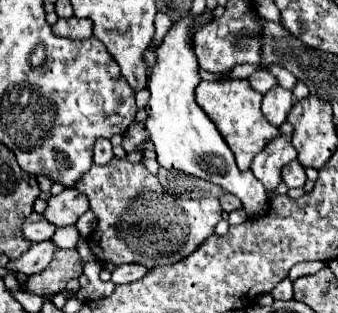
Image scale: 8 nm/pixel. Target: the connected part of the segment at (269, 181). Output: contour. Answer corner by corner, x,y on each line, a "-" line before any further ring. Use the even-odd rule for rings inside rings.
284,122
280,126
281,135
270,141
264,148
264,152
260,154
262,160
254,158
252,160
252,172
254,176
264,184
266,194
276,192
276,188
282,184
280,180
280,170
288,164
296,160
298,152
291,143
292,126
288,122

